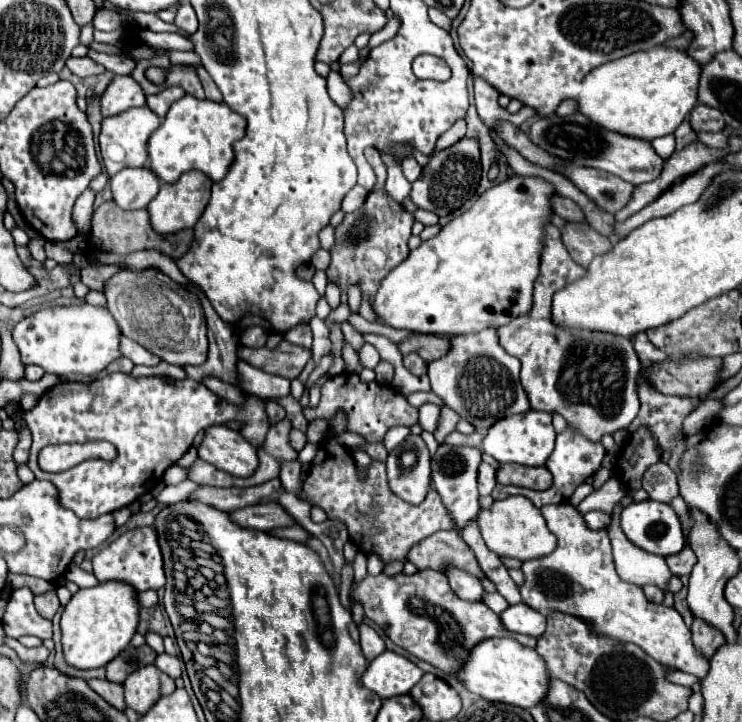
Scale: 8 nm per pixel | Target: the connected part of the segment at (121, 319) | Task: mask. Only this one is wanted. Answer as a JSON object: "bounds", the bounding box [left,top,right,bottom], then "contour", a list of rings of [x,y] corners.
{"bounds":[103,268,207,366],"contour":[[[151,268],[145,272],[123,270],[105,282],[103,294],[121,332],[161,360],[175,366],[199,366],[207,360],[207,326],[201,302],[167,274]]]}

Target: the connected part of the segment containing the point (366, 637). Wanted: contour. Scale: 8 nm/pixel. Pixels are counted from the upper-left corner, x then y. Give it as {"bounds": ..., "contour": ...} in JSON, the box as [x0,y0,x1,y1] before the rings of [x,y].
{"bounds":[359,624,385,662],"contour":[[[361,624],[361,626],[359,626],[359,634],[361,634],[359,644],[361,644],[363,656],[365,656],[369,662],[371,662],[373,658],[377,658],[377,656],[385,650],[385,644],[383,644],[381,636],[379,636],[371,626]]]}

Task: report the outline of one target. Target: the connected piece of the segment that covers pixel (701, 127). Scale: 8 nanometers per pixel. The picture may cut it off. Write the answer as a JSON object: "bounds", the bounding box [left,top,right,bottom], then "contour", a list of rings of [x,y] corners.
{"bounds":[689,104,725,132],"contour":[[[697,104],[691,110],[689,122],[695,132],[721,132],[725,126],[723,114],[711,106],[705,106],[705,104]]]}

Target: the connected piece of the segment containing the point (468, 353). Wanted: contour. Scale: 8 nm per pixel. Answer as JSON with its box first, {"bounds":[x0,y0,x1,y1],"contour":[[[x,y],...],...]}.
{"bounds":[427,328,529,430],"contour":[[[495,328],[451,338],[449,352],[427,364],[427,376],[431,390],[477,430],[487,430],[501,418],[529,410],[519,384],[519,362],[501,348]]]}

